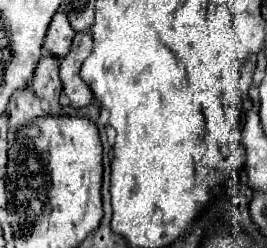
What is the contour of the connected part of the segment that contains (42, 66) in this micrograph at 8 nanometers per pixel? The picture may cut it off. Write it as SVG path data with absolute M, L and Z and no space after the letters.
M44 54L36 66L34 78L32 78L32 92L46 102L50 112L58 112L58 98L62 94L62 82L58 78L58 64L60 60L56 56Z

